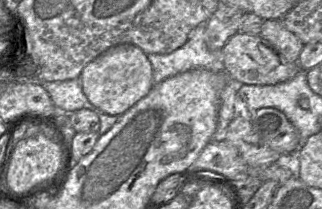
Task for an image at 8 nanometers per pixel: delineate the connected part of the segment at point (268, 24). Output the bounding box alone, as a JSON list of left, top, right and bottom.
[259,20,304,63]

